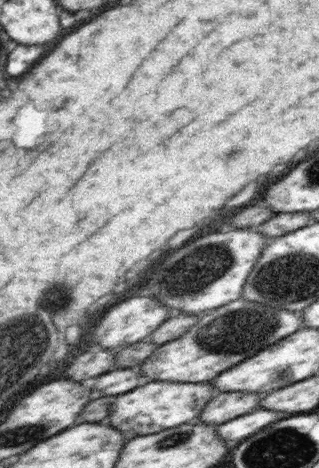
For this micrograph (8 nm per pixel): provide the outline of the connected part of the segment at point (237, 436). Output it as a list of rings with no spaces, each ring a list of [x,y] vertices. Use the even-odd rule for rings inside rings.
[[[260,406],[260,408],[218,425],[217,433],[224,441],[228,440],[232,446],[234,440],[240,444],[240,440],[244,440],[248,436],[260,432],[264,426],[280,420],[282,420],[282,414],[278,414],[278,411],[266,410]]]

